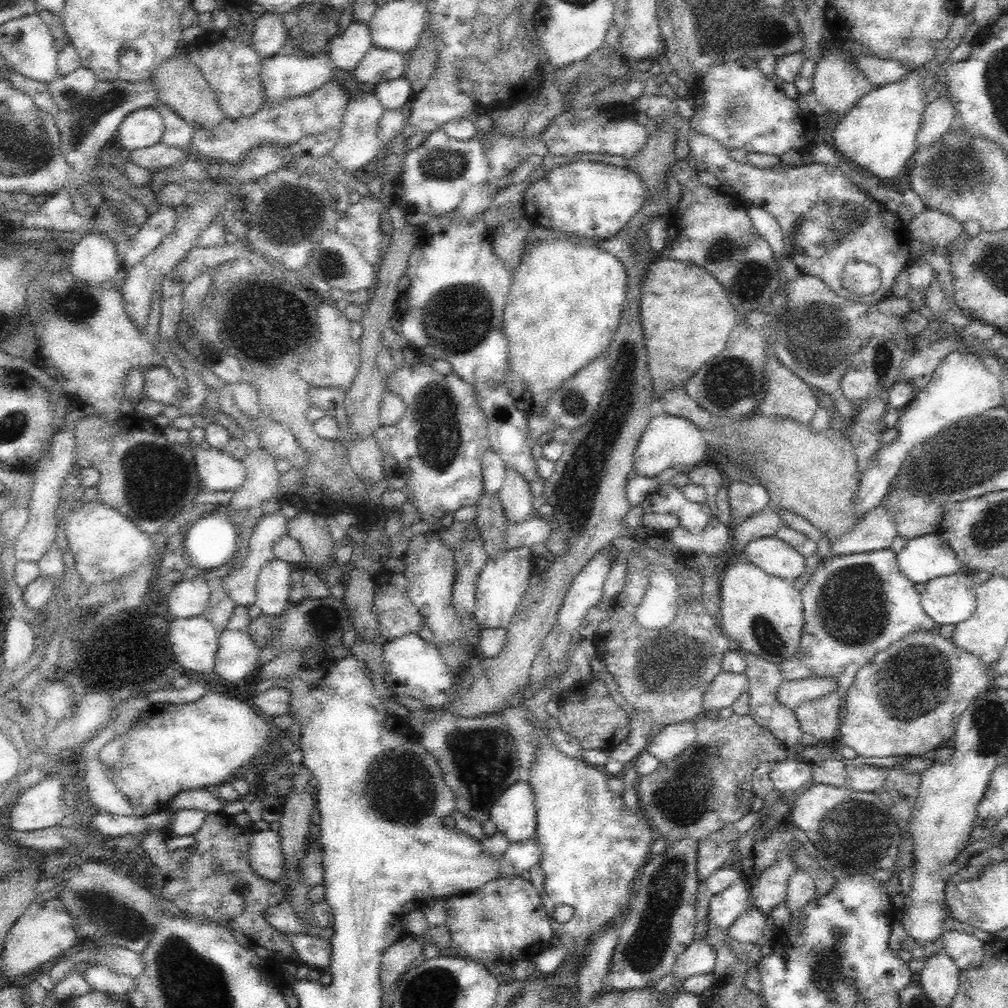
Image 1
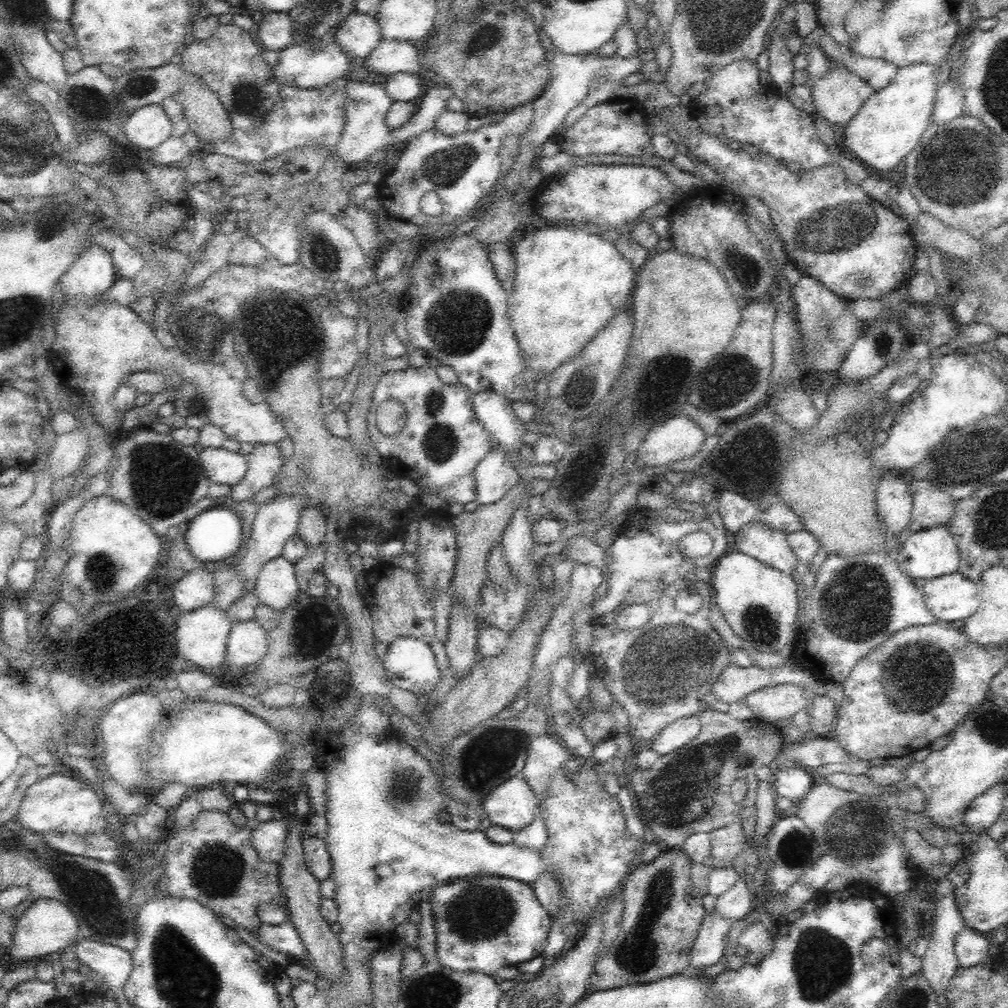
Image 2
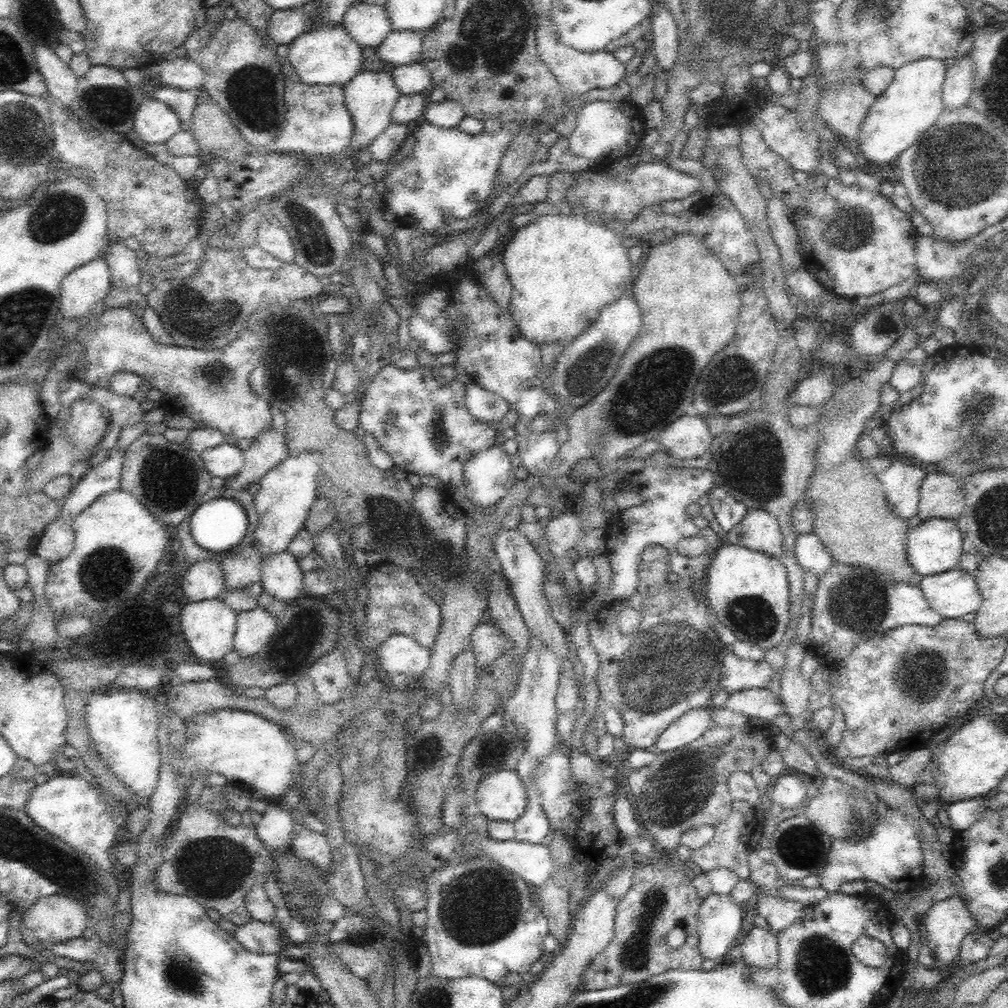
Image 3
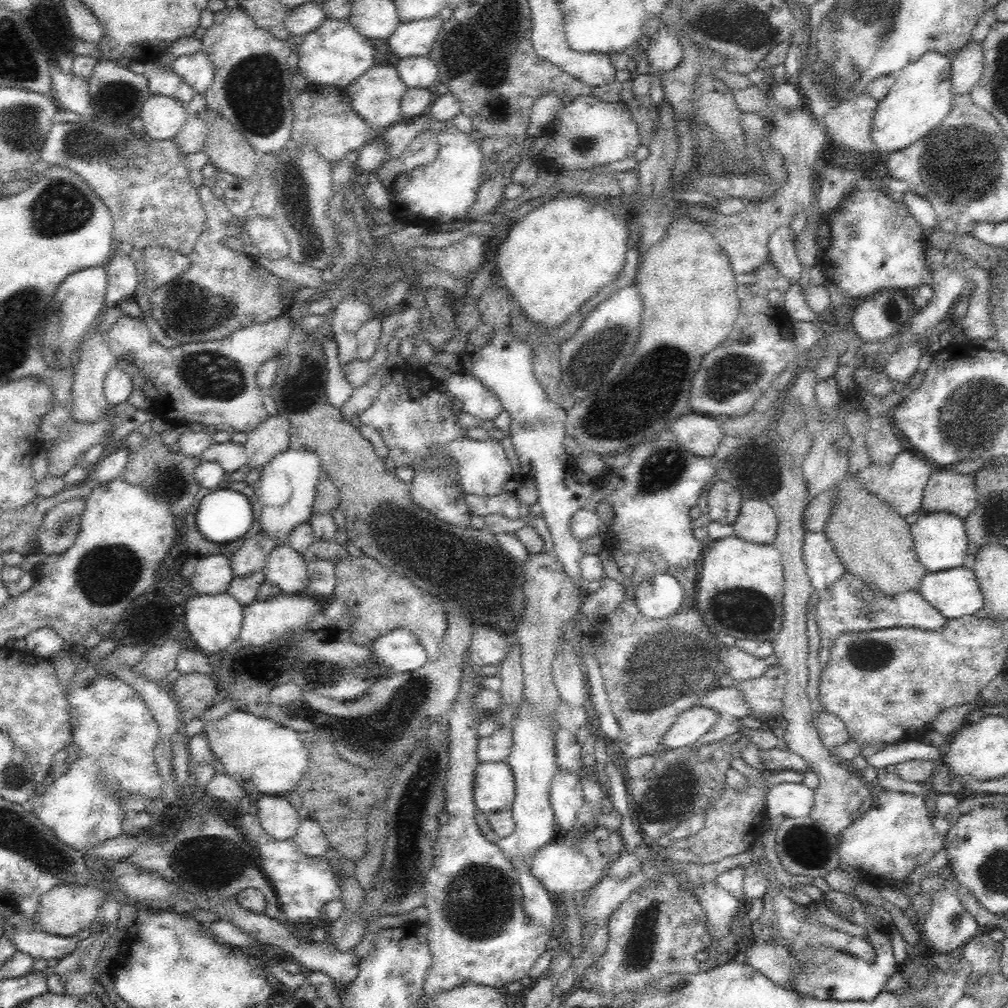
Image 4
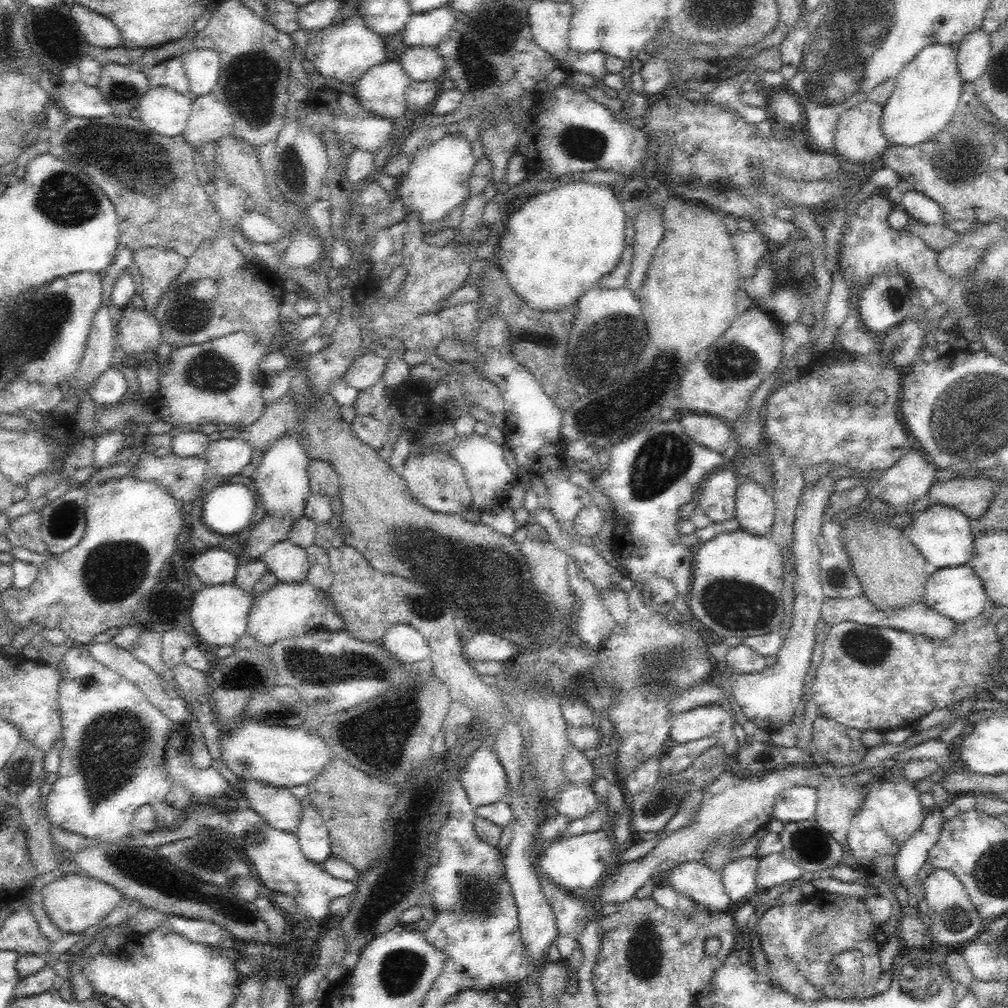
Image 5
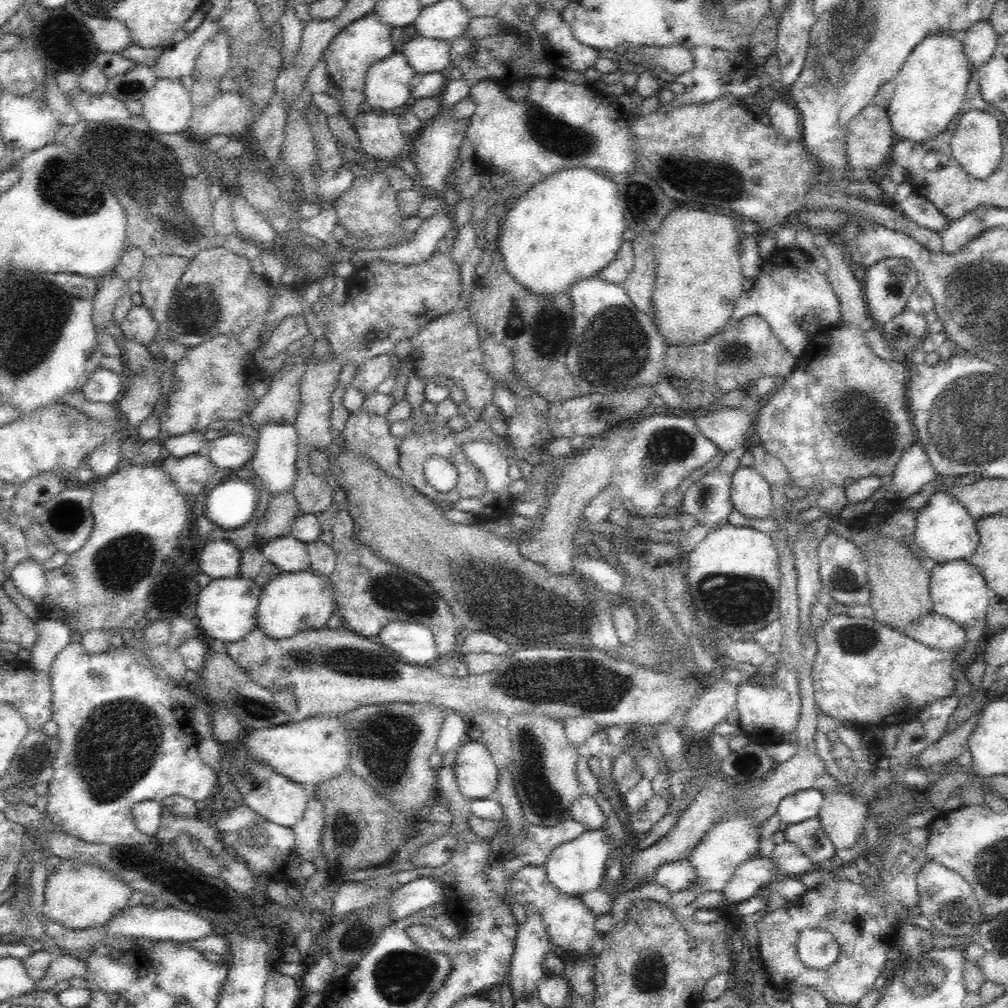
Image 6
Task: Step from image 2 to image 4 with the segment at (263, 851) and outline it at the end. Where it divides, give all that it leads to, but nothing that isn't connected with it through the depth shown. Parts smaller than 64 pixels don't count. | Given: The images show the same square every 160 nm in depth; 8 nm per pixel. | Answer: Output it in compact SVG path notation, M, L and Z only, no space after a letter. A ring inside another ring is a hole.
M264 794L258 800L258 816L266 834L277 841L293 839L296 836L300 817L296 808L282 796Z

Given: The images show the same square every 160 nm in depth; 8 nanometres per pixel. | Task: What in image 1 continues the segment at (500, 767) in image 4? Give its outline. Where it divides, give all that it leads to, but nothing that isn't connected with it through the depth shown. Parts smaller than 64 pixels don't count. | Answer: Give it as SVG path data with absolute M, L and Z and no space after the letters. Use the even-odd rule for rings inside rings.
M522 778L503 792L494 804L489 819L494 822L498 832L504 833L510 842L524 842L535 838L535 795L527 780Z

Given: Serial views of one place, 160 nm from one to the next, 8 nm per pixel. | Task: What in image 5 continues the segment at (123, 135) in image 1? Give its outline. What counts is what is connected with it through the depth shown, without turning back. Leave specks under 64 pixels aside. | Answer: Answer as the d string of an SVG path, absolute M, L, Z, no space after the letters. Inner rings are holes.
M166 86L150 87L140 97L137 109L146 128L167 137L182 134L193 99Z

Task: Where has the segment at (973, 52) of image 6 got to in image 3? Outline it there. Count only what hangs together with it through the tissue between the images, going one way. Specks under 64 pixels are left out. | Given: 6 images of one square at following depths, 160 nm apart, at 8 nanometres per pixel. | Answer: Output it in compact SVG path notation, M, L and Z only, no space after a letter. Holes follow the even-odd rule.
M970 55L950 61L942 84L944 109L956 110L967 104L972 96L974 67Z

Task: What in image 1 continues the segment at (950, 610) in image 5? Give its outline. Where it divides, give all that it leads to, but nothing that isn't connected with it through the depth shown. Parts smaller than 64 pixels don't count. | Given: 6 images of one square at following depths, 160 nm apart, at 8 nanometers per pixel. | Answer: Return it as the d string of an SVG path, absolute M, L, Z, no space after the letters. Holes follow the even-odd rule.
M962 571L928 581L920 598L924 612L939 625L965 621L977 605L974 579Z

